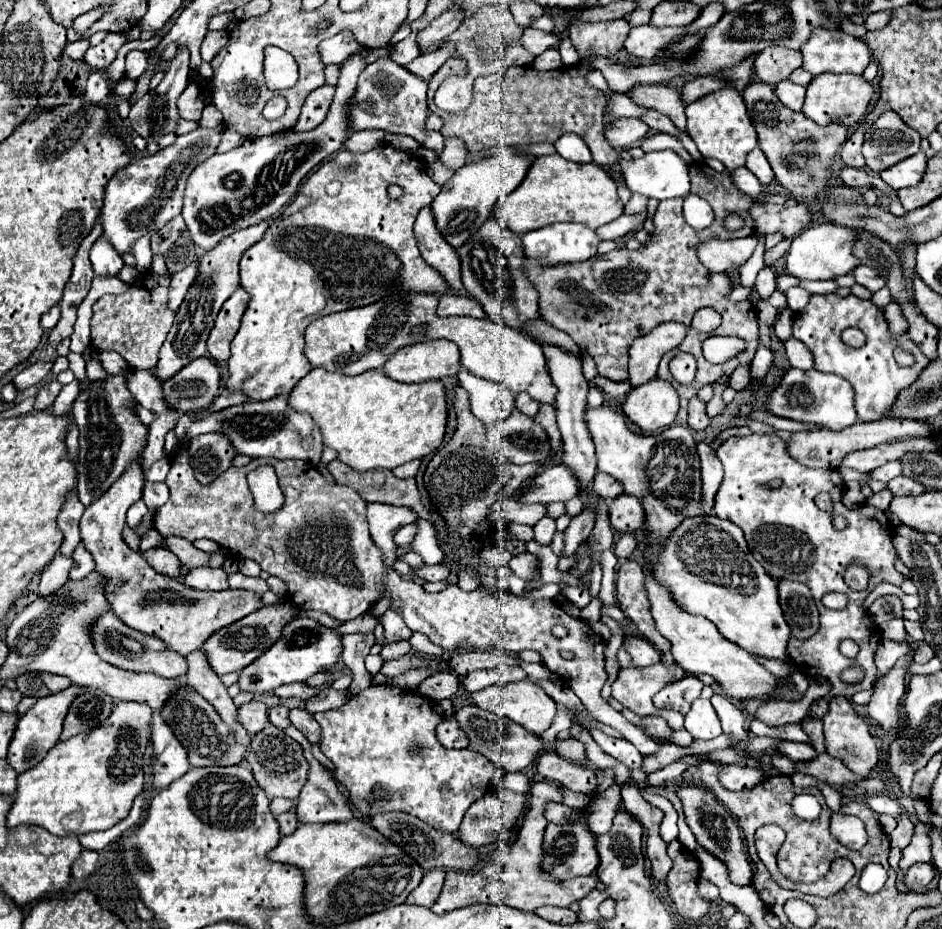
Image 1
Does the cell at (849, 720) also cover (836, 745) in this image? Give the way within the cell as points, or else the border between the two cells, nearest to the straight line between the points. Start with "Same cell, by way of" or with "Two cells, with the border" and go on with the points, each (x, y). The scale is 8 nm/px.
Same cell, by way of (840, 733)

